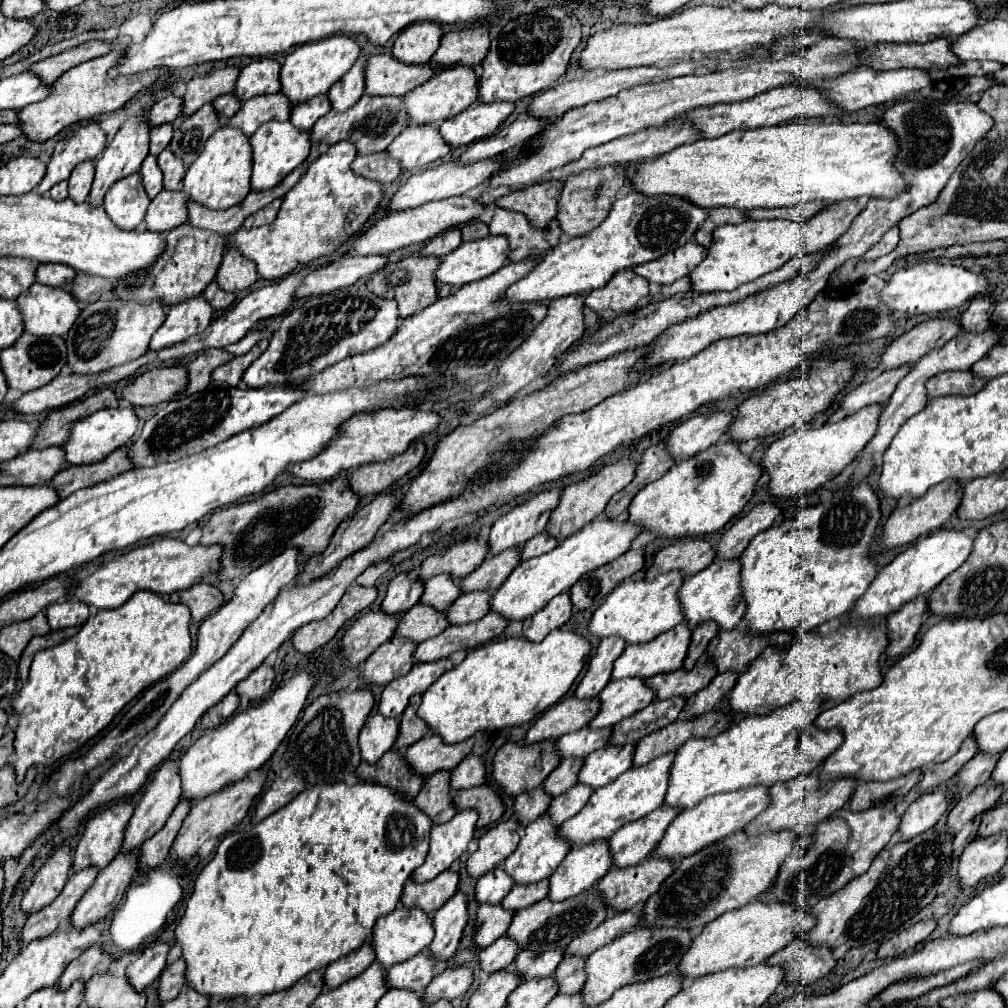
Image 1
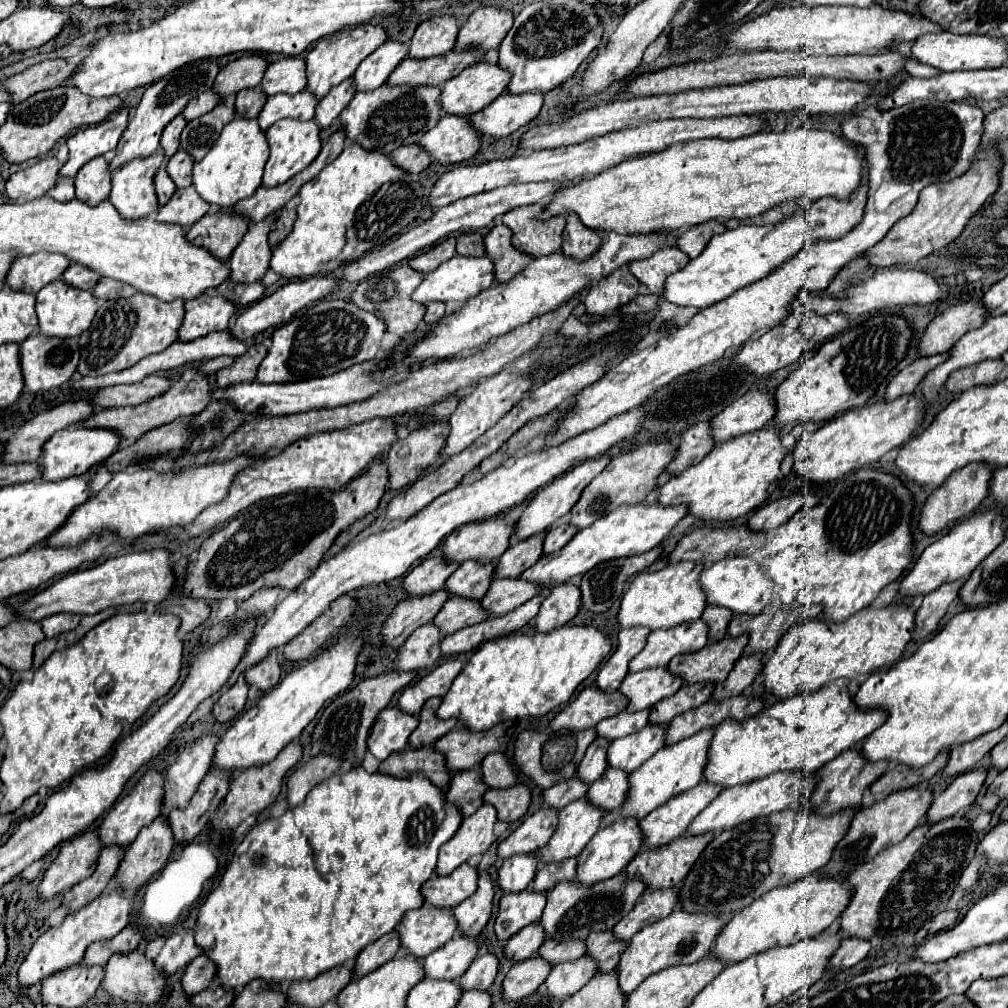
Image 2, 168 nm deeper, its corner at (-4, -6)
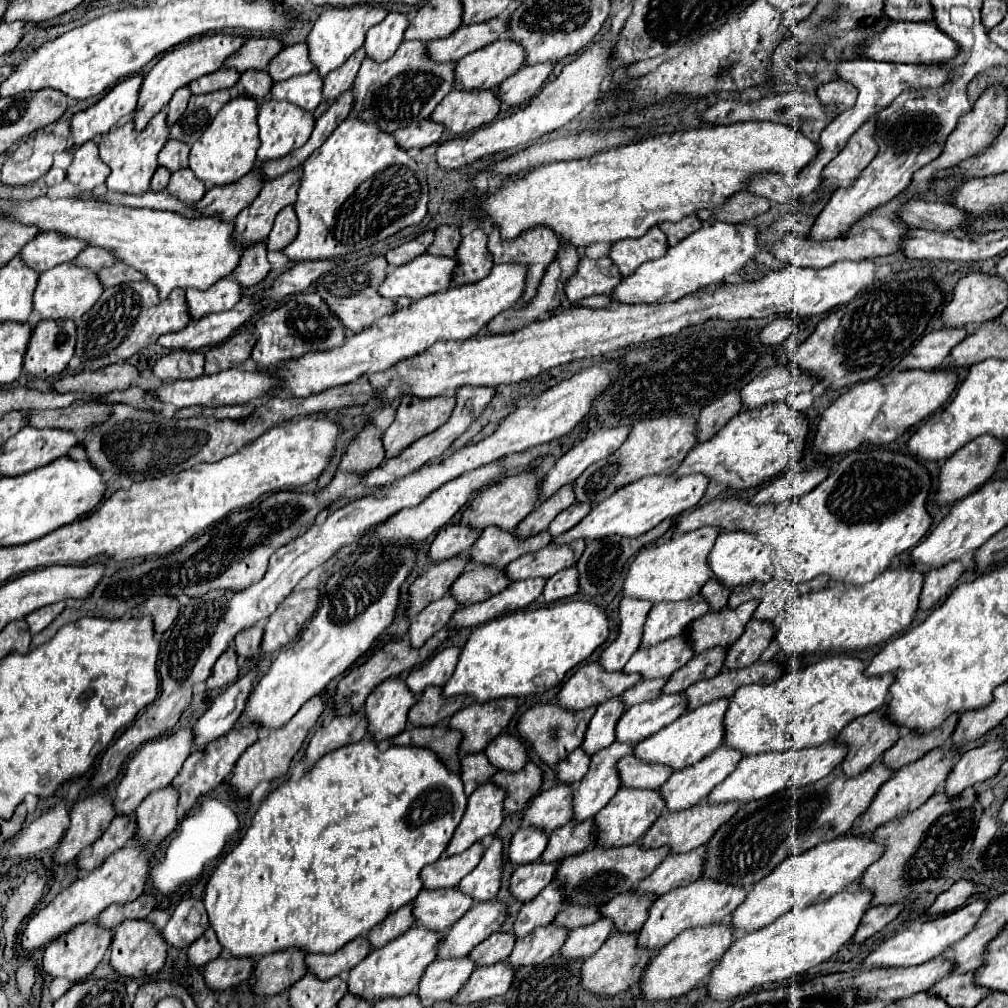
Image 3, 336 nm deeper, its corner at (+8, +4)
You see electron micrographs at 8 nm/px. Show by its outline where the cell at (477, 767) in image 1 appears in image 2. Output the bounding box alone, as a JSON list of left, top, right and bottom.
[482,753,516,789]

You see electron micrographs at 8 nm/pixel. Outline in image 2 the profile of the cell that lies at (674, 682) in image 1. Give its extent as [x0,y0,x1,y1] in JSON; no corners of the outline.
[668,635,748,685]

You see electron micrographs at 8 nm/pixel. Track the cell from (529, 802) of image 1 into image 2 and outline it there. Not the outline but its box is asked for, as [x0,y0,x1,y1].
[542,779,588,811]

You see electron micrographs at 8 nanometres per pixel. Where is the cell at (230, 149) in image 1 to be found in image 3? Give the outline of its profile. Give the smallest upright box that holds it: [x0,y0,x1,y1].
[190,95,260,189]

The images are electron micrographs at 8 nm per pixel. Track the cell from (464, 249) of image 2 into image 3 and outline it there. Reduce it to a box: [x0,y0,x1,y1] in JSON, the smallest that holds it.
[426,225,462,257]

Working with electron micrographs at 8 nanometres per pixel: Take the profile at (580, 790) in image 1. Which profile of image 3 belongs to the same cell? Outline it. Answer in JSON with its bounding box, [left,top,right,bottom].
[618,755,672,789]

